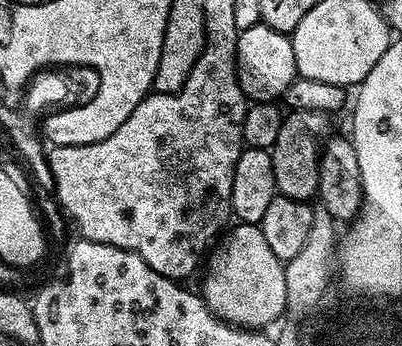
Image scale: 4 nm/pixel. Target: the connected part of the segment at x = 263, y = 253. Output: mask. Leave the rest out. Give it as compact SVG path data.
M238 222L236 226L237 228L233 232L230 230L212 248L211 254L203 267L205 284L199 287L199 291L206 305L213 310L213 314L218 319L242 329L265 329L268 323L273 323L280 315L284 316L286 314L287 281L285 280L285 263L279 257L275 257L275 253L271 253L271 248L268 247L267 240L264 239L258 224Z

